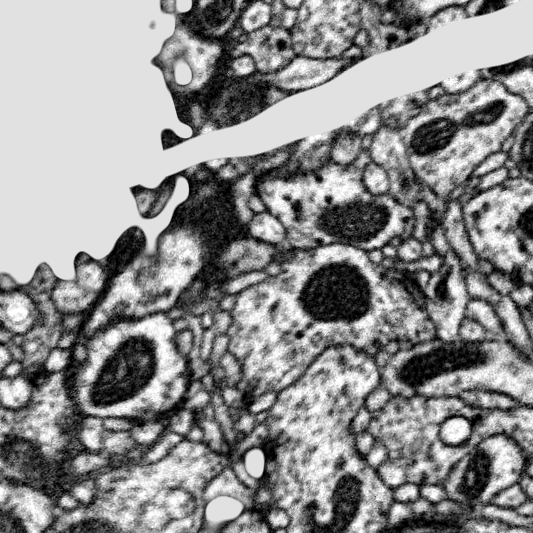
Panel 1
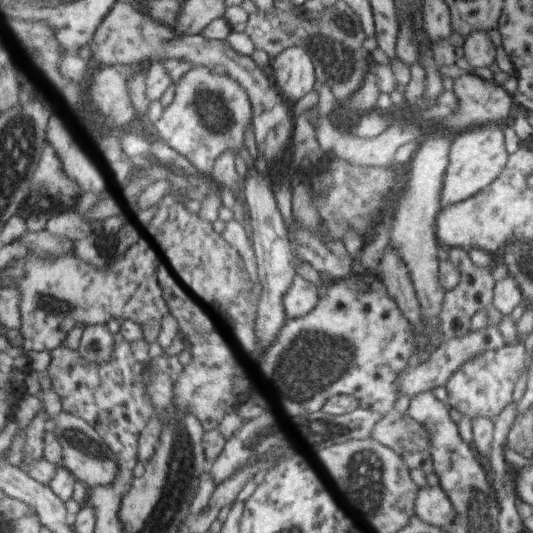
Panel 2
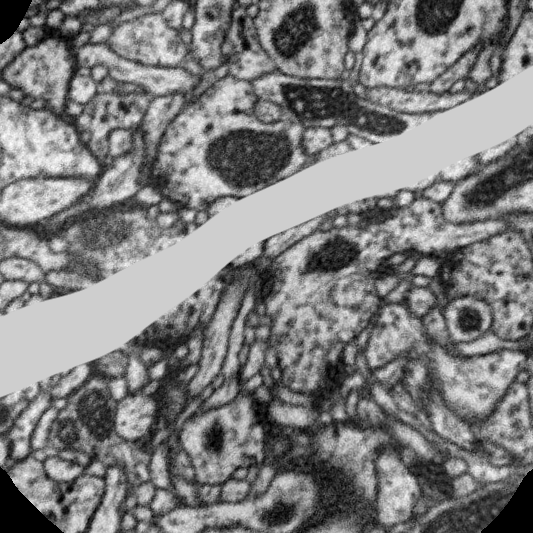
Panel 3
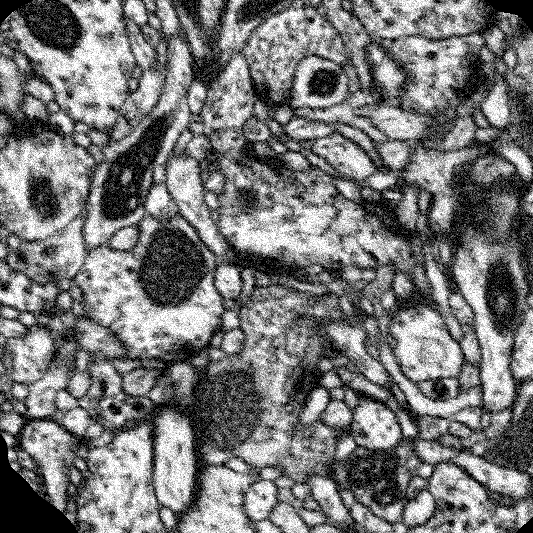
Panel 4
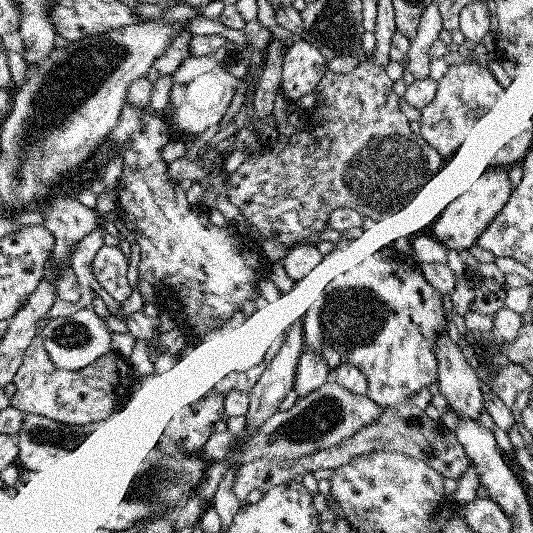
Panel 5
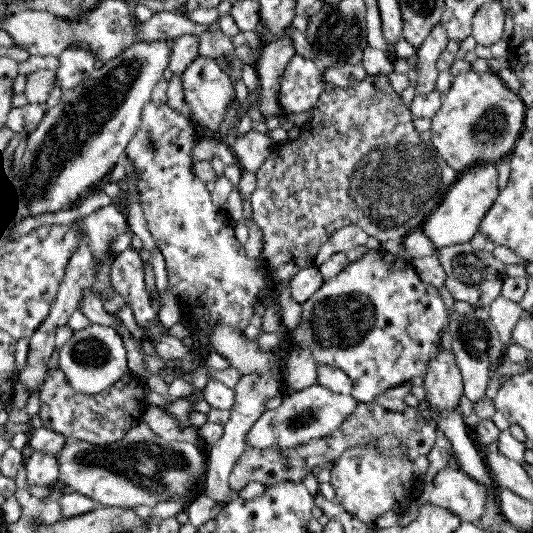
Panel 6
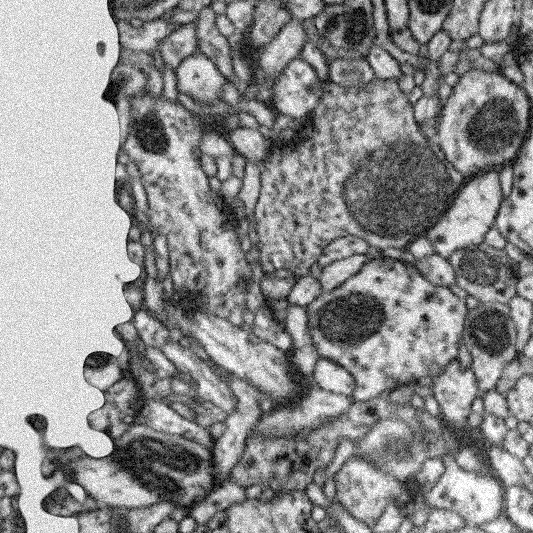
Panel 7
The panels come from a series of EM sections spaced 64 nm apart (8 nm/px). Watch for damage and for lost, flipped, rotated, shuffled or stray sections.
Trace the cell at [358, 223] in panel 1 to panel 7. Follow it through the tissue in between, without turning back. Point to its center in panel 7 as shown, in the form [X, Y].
[390, 326]

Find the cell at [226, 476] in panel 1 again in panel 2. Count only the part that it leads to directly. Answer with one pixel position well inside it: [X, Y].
[78, 160]

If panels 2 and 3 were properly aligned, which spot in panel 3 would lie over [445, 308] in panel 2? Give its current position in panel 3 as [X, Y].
[136, 119]

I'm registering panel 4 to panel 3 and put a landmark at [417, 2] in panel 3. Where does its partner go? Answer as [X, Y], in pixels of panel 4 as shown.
[47, 46]

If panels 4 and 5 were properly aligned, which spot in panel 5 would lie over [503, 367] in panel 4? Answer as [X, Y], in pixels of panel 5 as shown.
[154, 27]

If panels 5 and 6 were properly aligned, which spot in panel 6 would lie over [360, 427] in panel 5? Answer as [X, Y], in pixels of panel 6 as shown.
[350, 423]

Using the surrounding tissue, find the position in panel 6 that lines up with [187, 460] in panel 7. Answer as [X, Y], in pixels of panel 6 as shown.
[186, 464]

